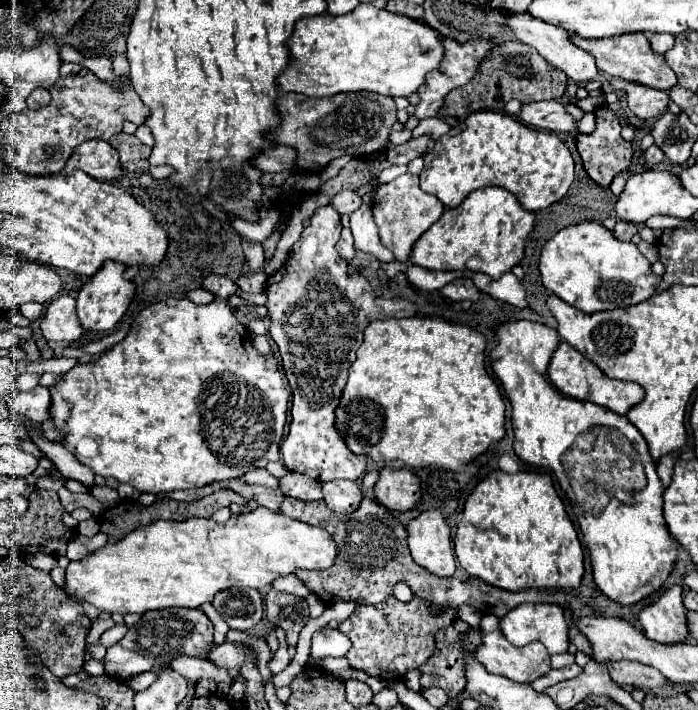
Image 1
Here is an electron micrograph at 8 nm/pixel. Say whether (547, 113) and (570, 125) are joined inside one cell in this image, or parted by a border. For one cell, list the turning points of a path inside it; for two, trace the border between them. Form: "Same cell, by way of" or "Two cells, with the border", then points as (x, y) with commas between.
Same cell, by way of (546, 111), (555, 107)

